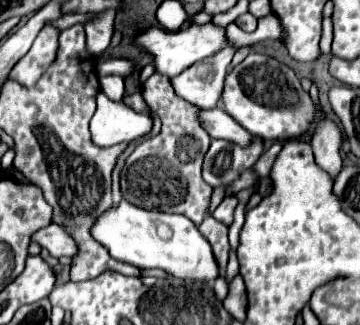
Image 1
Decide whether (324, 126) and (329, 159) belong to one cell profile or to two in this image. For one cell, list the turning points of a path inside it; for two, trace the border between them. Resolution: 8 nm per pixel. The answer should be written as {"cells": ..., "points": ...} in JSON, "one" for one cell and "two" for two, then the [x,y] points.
{"cells":"one","points":[[330,143]]}

